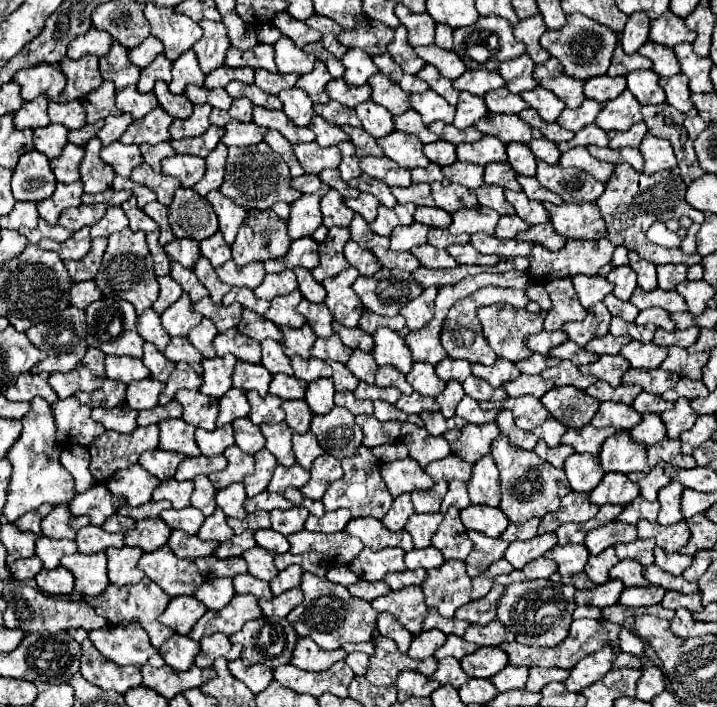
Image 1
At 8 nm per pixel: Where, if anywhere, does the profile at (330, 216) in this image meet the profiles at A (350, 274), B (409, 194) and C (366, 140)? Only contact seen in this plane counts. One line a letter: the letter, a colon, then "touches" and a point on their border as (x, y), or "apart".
A: apart
B: apart
C: apart

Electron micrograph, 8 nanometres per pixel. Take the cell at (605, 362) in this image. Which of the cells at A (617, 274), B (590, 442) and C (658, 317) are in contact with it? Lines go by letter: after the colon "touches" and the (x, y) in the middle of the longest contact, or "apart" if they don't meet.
A: apart
B: apart
C: apart

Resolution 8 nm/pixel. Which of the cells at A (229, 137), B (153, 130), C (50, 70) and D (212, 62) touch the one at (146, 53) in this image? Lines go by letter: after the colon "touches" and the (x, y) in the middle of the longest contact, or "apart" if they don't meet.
A: apart
B: apart
C: apart
D: apart

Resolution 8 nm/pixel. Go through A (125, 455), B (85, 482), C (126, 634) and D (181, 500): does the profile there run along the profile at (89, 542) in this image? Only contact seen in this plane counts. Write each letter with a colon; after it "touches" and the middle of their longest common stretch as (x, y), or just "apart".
A: apart
B: apart
C: apart
D: apart

